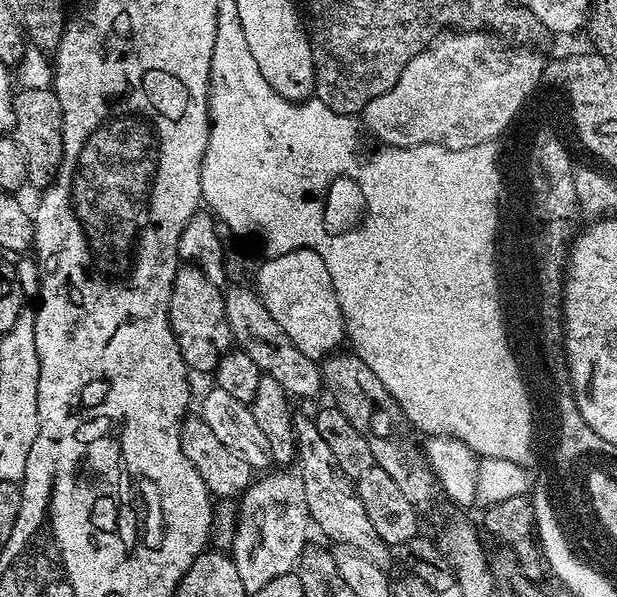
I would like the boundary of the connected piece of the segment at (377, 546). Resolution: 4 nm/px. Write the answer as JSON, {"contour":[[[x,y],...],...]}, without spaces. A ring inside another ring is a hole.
{"contour":[[[294,413],[294,440],[296,442],[296,467],[300,472],[304,494],[307,499],[311,522],[322,528],[331,542],[350,544],[368,559],[378,565],[385,566],[392,553],[391,546],[382,542],[376,535],[376,527],[372,527],[372,519],[368,519],[368,511],[364,511],[364,503],[360,503],[355,482],[342,472],[340,463],[336,463],[336,455],[324,439],[320,439],[320,431],[316,431],[313,416]]]}

